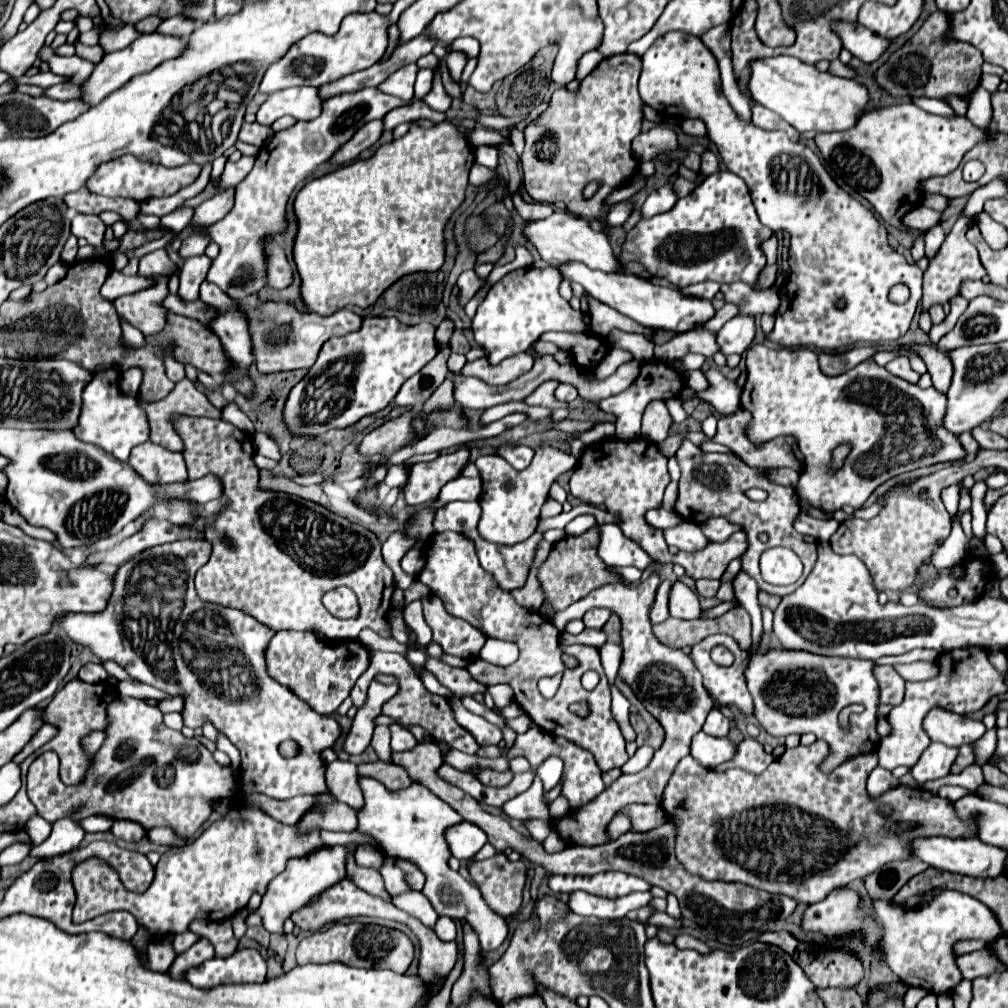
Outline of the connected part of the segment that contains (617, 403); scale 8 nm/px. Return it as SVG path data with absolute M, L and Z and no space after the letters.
M644 362L640 366L638 378L634 380L634 384L630 388L626 388L624 392L620 392L614 398L600 400L598 404L600 404L602 410L616 414L616 430L618 430L618 436L622 436L622 440L632 440L632 438L640 436L640 424L642 424L642 416L644 416L644 410L646 410L648 402L650 400L668 400L668 398L674 398L674 396L680 394L682 386L684 386L682 376L676 374L664 362L650 362L650 364Z

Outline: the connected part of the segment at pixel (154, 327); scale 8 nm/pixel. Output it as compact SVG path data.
M168 276L148 278L154 280L150 288L120 296L112 302L120 320L138 328L144 336L152 336L164 328L164 312L168 312L168 308L164 308L164 298L168 296Z

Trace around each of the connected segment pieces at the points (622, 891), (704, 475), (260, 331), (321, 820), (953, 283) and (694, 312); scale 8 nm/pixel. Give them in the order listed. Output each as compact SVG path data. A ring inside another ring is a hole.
M602 872L594 876L548 876L548 886L554 892L586 890L604 898L620 898L636 890L648 890L650 884L640 876L628 876L626 872Z
M682 440L678 452L676 452L676 460L678 466L682 470L682 478L680 478L680 488L678 488L678 502L676 502L676 512L680 516L684 516L684 520L690 518L712 518L712 516L724 516L728 522L738 524L748 538L748 550L746 554L740 556L742 560L742 570L746 574L750 574L756 580L758 588L764 592L772 592L778 596L786 596L790 592L794 592L802 580L810 574L810 570L814 568L816 556L818 556L818 542L814 536L804 536L800 532L794 530L794 520L798 516L798 496L796 490L792 486L778 486L772 482L766 482L758 470L746 466L738 456L734 454L708 454L702 448L694 446L690 440ZM750 488L762 488L768 492L768 498L764 502L752 502L746 496L746 490ZM758 532L766 532L770 536L770 540L766 544L762 544L760 540L756 540ZM774 546L784 546L784 548L792 548L802 564L804 564L804 574L802 578L792 584L792 586L772 586L762 580L759 569L760 554L766 548L774 548Z
M264 302L260 306L258 326L250 328L256 364L264 374L280 372L280 370L296 370L296 368L312 368L322 344L334 336L346 336L350 332L360 330L362 316L350 310L338 310L332 316L316 316L308 312L298 312L290 304L284 302Z
M332 794L314 796L316 804L308 810L308 814L302 816L302 820L296 824L303 831L322 829L335 832L353 832L356 830L356 812L336 800Z
M958 218L952 232L946 236L944 244L940 246L940 250L936 252L934 258L930 258L930 264L924 272L924 296L922 296L922 312L928 312L930 306L934 304L946 304L950 302L954 296L960 294L960 286L966 280L980 280L986 270L978 260L978 250L966 240L966 232L972 226L972 218Z
M568 262L568 264L556 264L556 268L562 272L564 280L568 282L578 282L590 292L594 298L600 302L612 306L620 314L636 320L642 326L652 326L652 328L666 328L666 330L676 330L676 332L688 332L696 324L702 324L714 316L714 308L710 300L704 298L692 298L684 296L674 288L666 288L660 284L652 284L648 280L640 280L638 276L628 276L628 274L614 274L614 272L600 272L592 270L586 264L580 262Z

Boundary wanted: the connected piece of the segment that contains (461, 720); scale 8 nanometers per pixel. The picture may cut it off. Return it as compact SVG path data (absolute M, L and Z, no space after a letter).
M450 698L452 702L452 708L454 708L454 714L456 714L456 720L460 726L464 726L474 738L478 744L500 744L502 740L502 732L498 726L490 724L488 720L484 720L482 716L476 716L472 712L468 712L462 704L460 704L460 698Z

